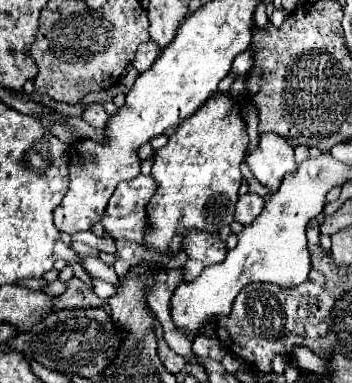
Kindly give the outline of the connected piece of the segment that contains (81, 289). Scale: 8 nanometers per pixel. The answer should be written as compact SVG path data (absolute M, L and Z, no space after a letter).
M70 278L66 282L64 294L56 296L52 300L52 310L62 310L62 308L98 308L104 306L104 300L94 294L92 288L88 288L84 282L78 278Z

